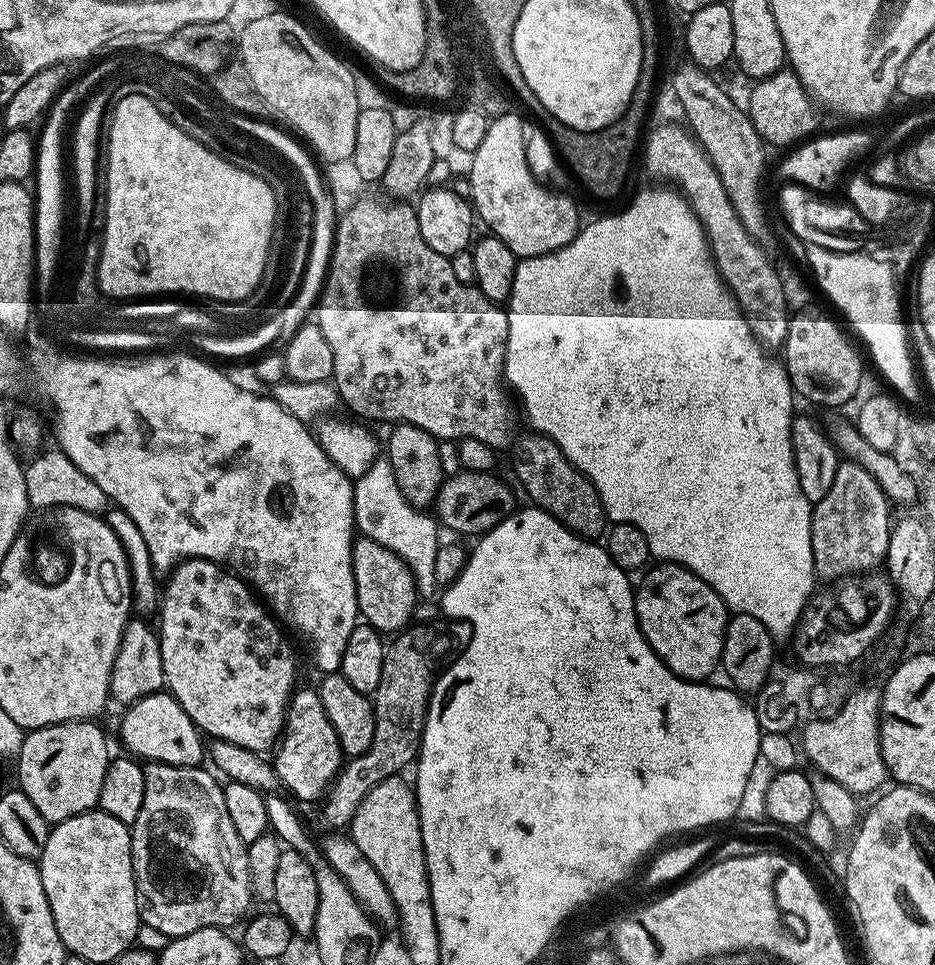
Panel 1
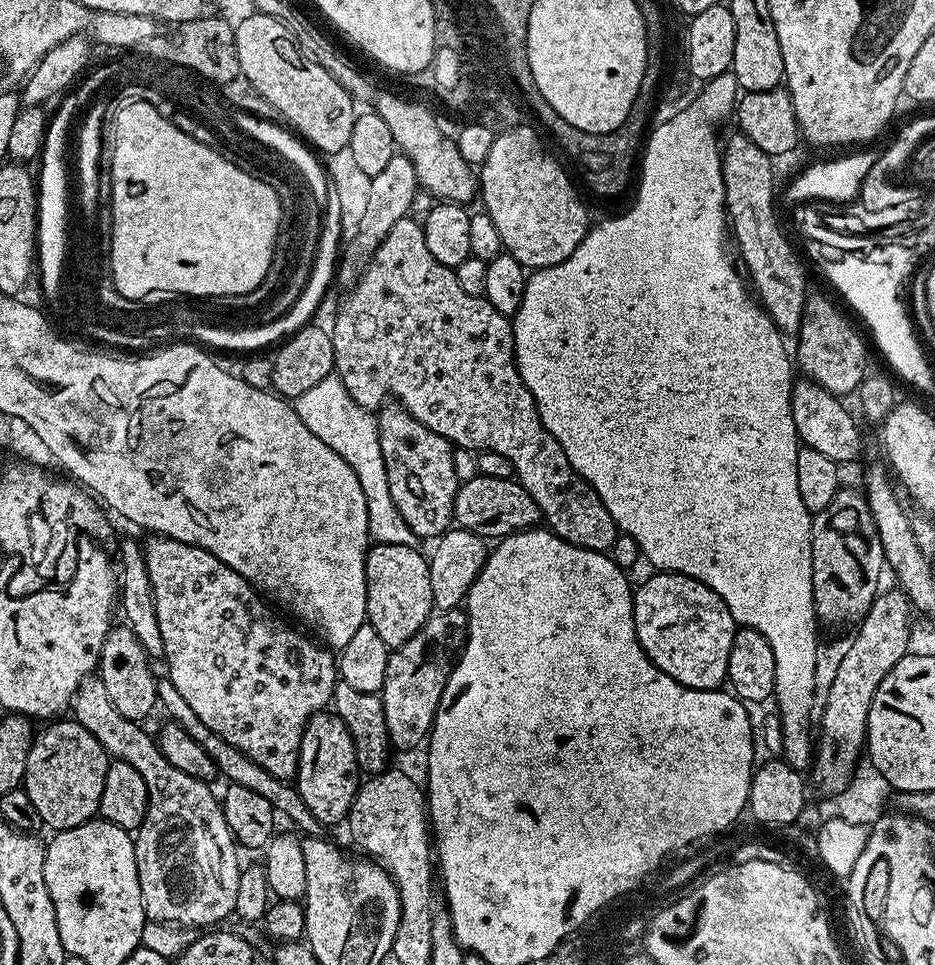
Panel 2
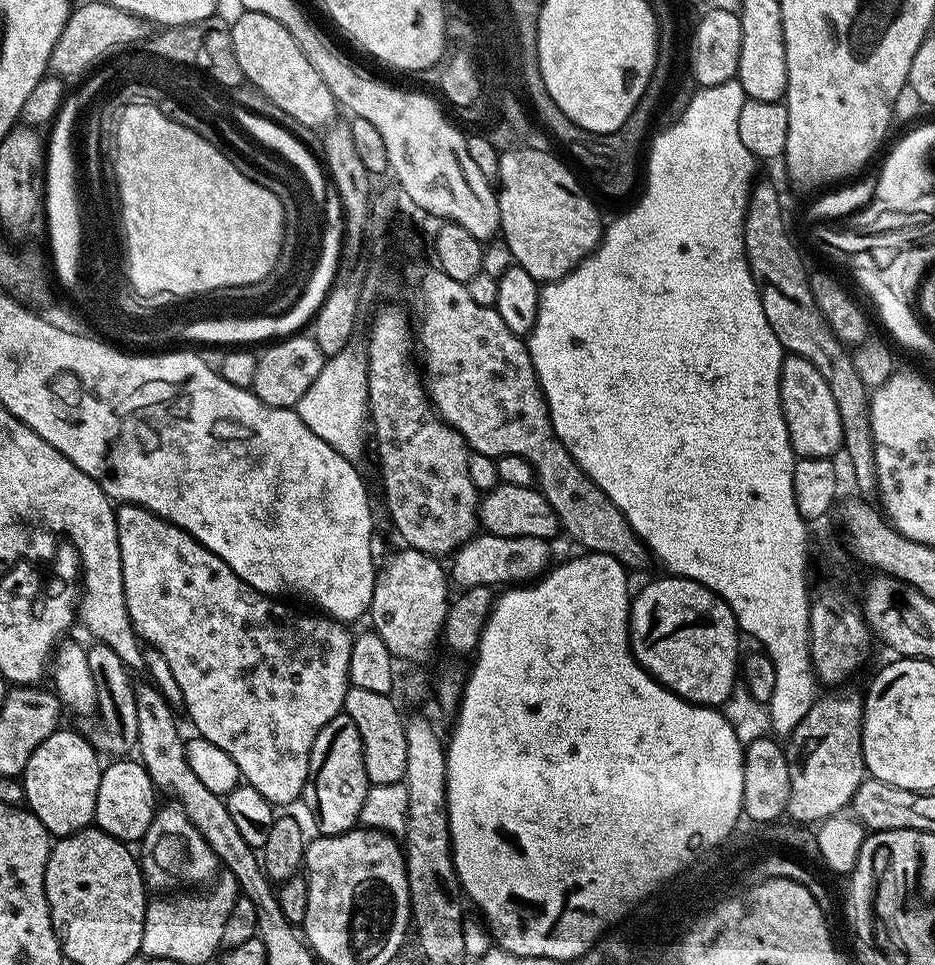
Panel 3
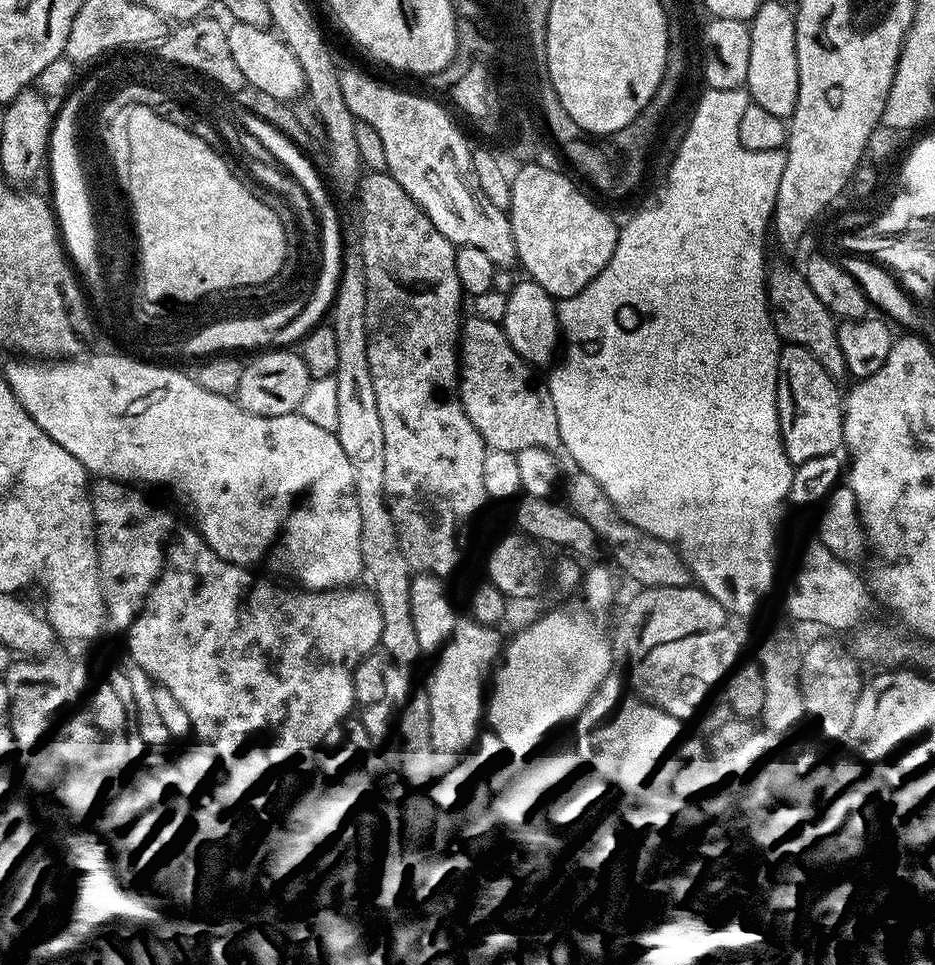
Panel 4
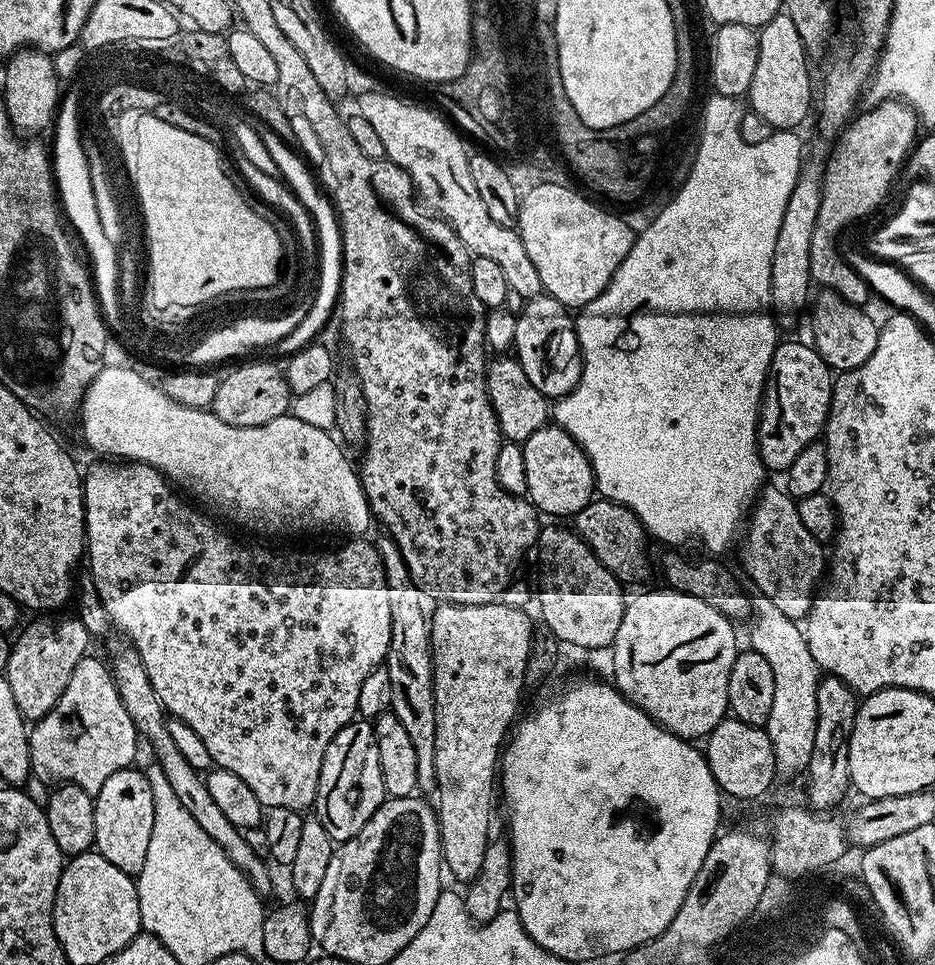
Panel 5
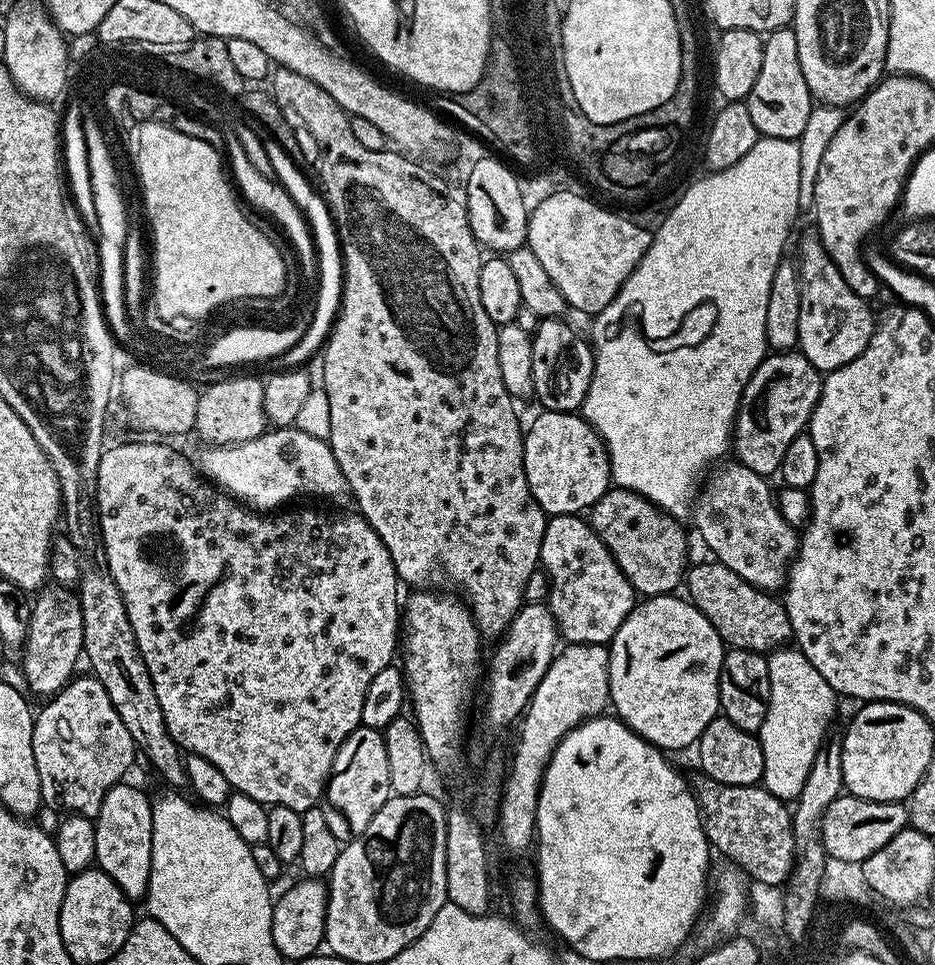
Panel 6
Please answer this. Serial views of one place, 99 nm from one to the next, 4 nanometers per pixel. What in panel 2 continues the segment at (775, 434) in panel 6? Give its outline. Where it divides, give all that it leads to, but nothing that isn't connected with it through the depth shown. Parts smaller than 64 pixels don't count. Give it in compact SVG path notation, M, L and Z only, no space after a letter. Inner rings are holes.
M800 378L792 385L792 413L797 437L805 448L826 454L837 466L845 466L860 456L860 428L848 413L845 401L813 380Z

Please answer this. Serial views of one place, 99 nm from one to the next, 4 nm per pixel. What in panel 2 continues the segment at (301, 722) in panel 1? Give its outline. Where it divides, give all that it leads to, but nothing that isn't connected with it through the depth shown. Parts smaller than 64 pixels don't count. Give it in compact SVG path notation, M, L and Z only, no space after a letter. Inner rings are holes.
M331 711L312 716L304 727L300 743L300 757L294 785L314 818L324 826L336 824L347 817L357 789L362 783L360 767L354 758L354 742L350 730Z

